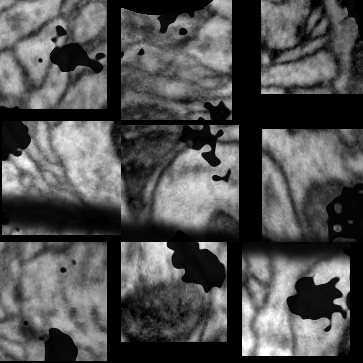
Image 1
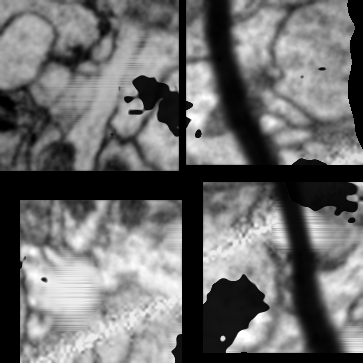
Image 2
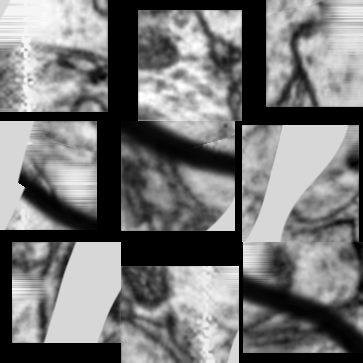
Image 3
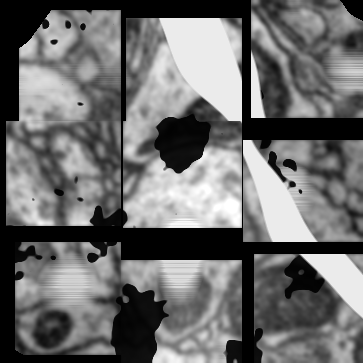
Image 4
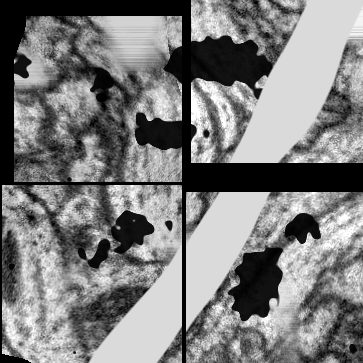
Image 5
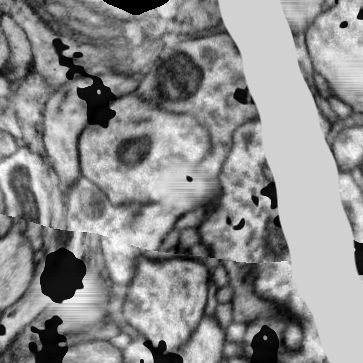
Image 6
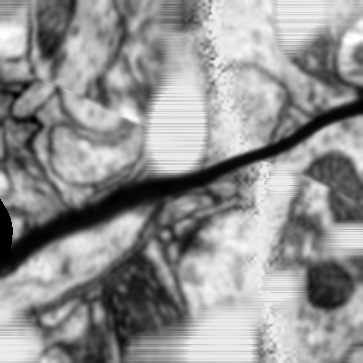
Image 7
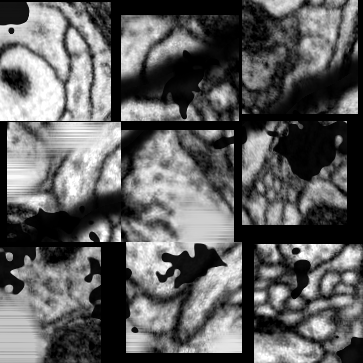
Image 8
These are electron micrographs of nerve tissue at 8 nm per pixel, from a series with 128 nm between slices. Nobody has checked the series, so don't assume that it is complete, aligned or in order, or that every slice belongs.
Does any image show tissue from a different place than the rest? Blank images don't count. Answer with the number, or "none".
5

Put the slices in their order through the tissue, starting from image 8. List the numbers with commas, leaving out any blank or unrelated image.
8, 6, 2, 1, 4, 3, 7

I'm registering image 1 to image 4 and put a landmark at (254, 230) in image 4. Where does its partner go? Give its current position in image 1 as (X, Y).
(271, 165)

